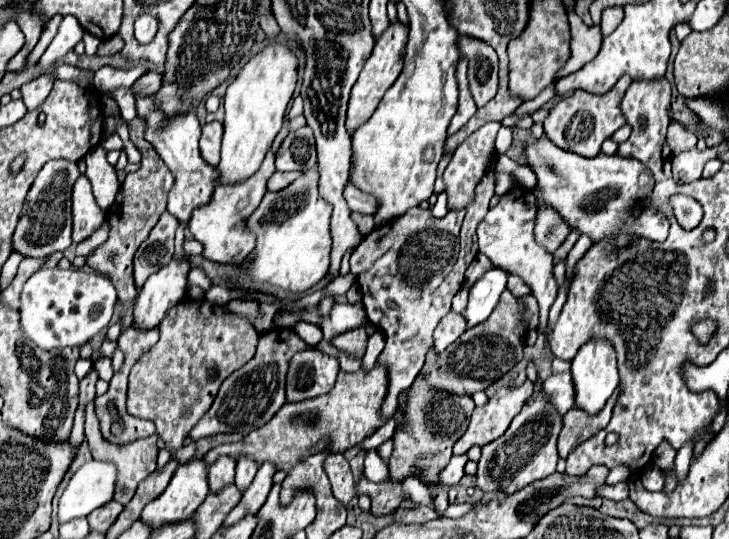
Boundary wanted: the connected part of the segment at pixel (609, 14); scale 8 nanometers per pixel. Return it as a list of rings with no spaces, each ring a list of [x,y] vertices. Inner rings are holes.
[[[612,6],[612,8],[606,8],[604,12],[602,12],[602,24],[600,24],[600,28],[602,28],[602,34],[604,36],[608,36],[620,22],[622,22],[622,18],[624,18],[624,12],[622,12],[622,8],[620,6]]]

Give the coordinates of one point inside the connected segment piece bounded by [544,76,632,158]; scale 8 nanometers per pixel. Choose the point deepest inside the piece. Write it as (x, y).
(579, 123)

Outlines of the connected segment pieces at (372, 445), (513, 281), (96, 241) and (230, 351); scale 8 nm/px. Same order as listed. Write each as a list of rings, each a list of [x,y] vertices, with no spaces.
[[[394,417],[381,426],[372,436],[364,439],[360,445],[362,450],[377,449],[382,443],[390,439],[396,429]]]
[[[508,274],[508,286],[506,286],[516,298],[520,298],[520,296],[530,296],[532,292],[530,292],[530,288],[526,286],[526,284],[522,284],[522,280],[518,280],[518,276],[514,276],[514,274]]]
[[[104,222],[104,224],[102,224],[102,226],[100,226],[100,228],[90,236],[90,238],[86,238],[84,242],[80,242],[80,244],[78,244],[76,254],[78,254],[78,256],[88,258],[88,256],[90,256],[90,254],[92,254],[92,252],[94,252],[94,250],[96,250],[96,248],[106,240],[106,238],[108,238],[108,228],[110,228],[110,226],[108,226],[108,222]]]
[[[186,300],[170,308],[160,322],[160,340],[140,356],[128,378],[126,410],[156,424],[170,452],[182,448],[192,426],[208,412],[226,376],[254,358],[258,332],[252,322],[208,300]]]

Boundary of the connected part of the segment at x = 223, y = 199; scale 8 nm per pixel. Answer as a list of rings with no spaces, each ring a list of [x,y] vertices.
[[[266,152],[266,160],[262,162],[262,168],[250,180],[242,180],[242,184],[222,184],[222,188],[214,190],[212,200],[204,206],[194,210],[192,220],[188,222],[188,228],[192,236],[204,246],[202,256],[210,262],[218,264],[230,264],[230,266],[240,266],[242,260],[254,250],[256,246],[256,236],[248,232],[246,222],[248,216],[258,208],[262,196],[266,194],[266,180],[274,172],[274,152]]]

